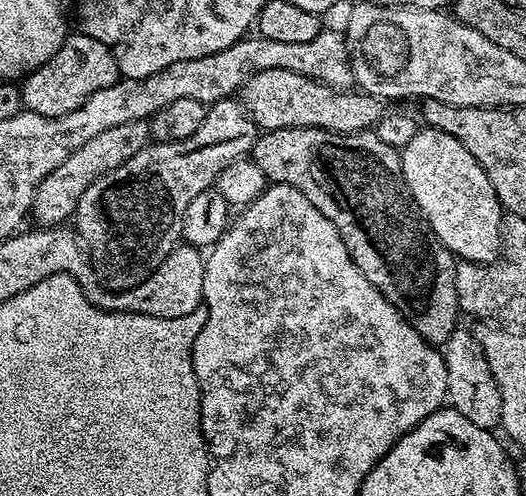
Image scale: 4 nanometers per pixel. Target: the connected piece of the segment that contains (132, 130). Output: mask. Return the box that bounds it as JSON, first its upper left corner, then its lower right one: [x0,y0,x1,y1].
[31,119,150,227]

